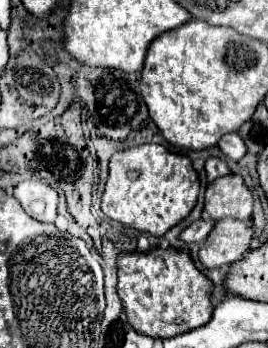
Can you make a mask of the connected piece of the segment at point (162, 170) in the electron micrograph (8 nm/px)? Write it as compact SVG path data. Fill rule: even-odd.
M146 143L112 155L110 175L102 195L102 211L126 227L160 237L194 209L198 191L198 173L186 155L172 153L164 145Z

